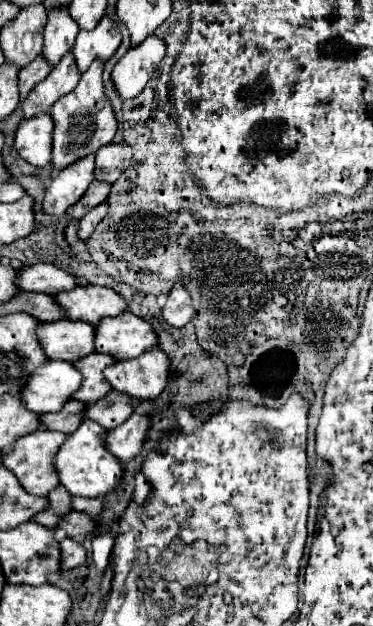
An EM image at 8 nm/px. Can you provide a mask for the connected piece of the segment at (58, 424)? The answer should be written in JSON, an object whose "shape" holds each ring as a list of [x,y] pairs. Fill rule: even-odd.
{"shape":[[[70,399],[68,403],[64,403],[64,407],[56,413],[44,413],[40,415],[40,421],[46,429],[52,431],[62,431],[62,433],[74,433],[78,429],[78,425],[84,421],[84,403]]]}

